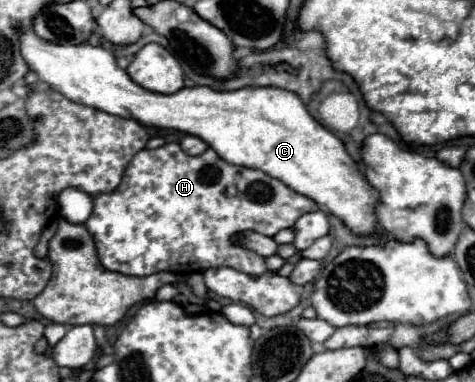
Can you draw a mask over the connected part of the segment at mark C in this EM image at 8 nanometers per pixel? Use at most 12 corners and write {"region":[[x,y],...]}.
{"region":[[17,28],[73,102],[203,138],[355,236],[379,192],[297,94],[155,94],[111,50]]}

